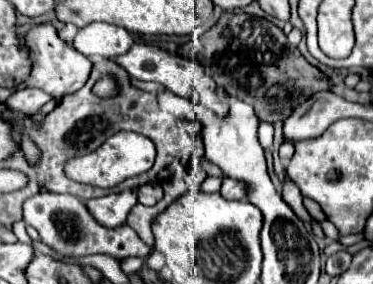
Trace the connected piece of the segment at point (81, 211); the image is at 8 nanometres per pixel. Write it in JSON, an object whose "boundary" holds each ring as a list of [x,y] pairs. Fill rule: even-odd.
{"boundary":[[[52,192],[34,194],[24,202],[24,222],[32,224],[38,230],[42,242],[62,256],[86,256],[100,252],[122,260],[128,256],[146,258],[150,252],[150,248],[146,248],[146,244],[138,238],[138,234],[134,234],[128,226],[120,226],[114,230],[100,226],[90,216],[84,202],[70,194],[52,194]]]}

